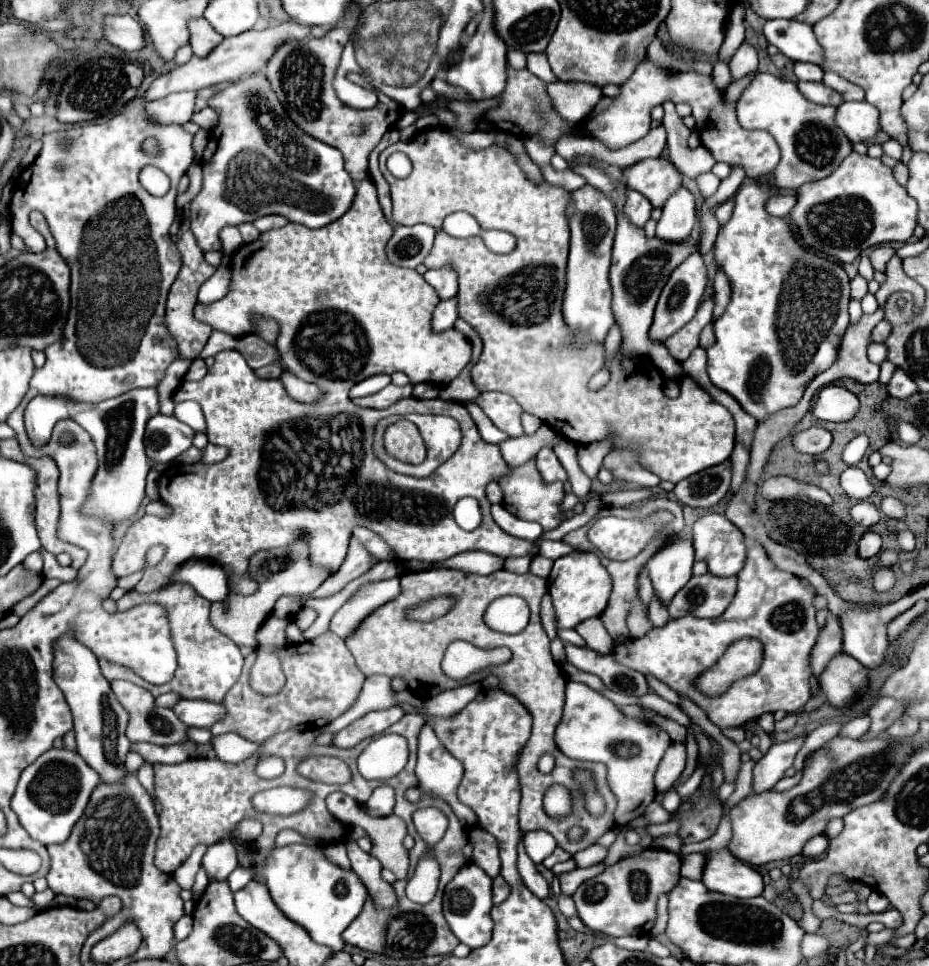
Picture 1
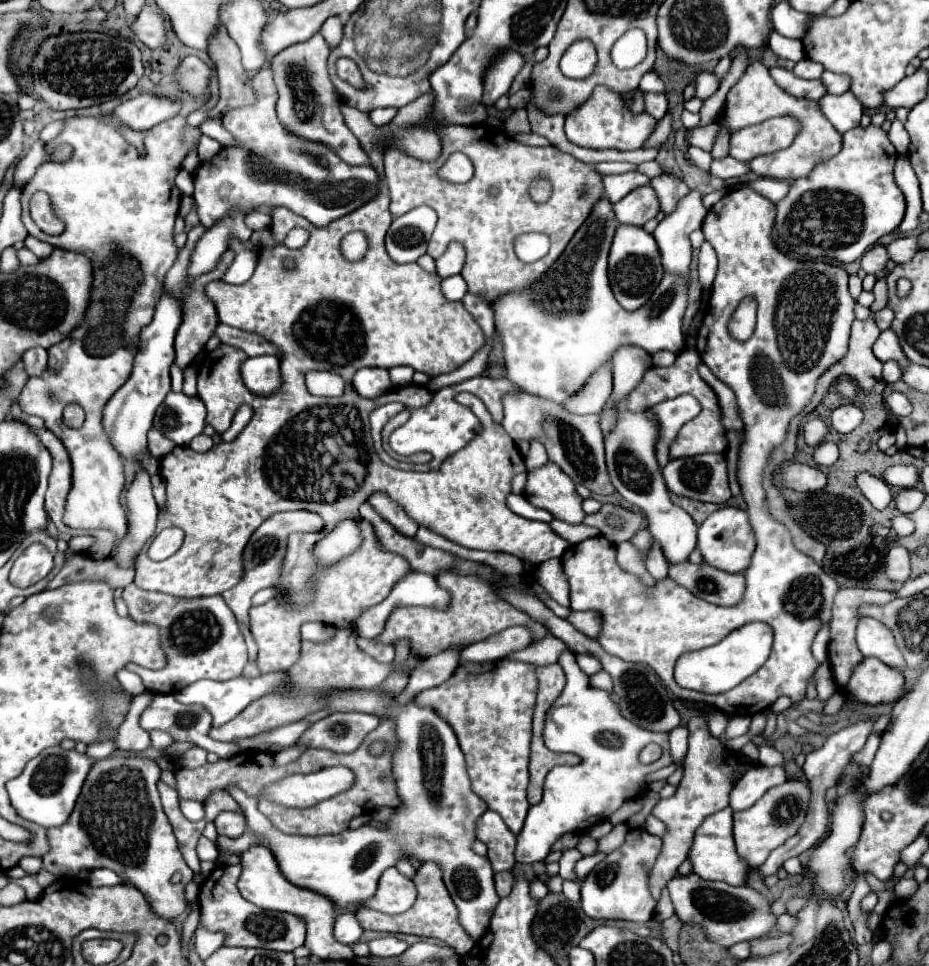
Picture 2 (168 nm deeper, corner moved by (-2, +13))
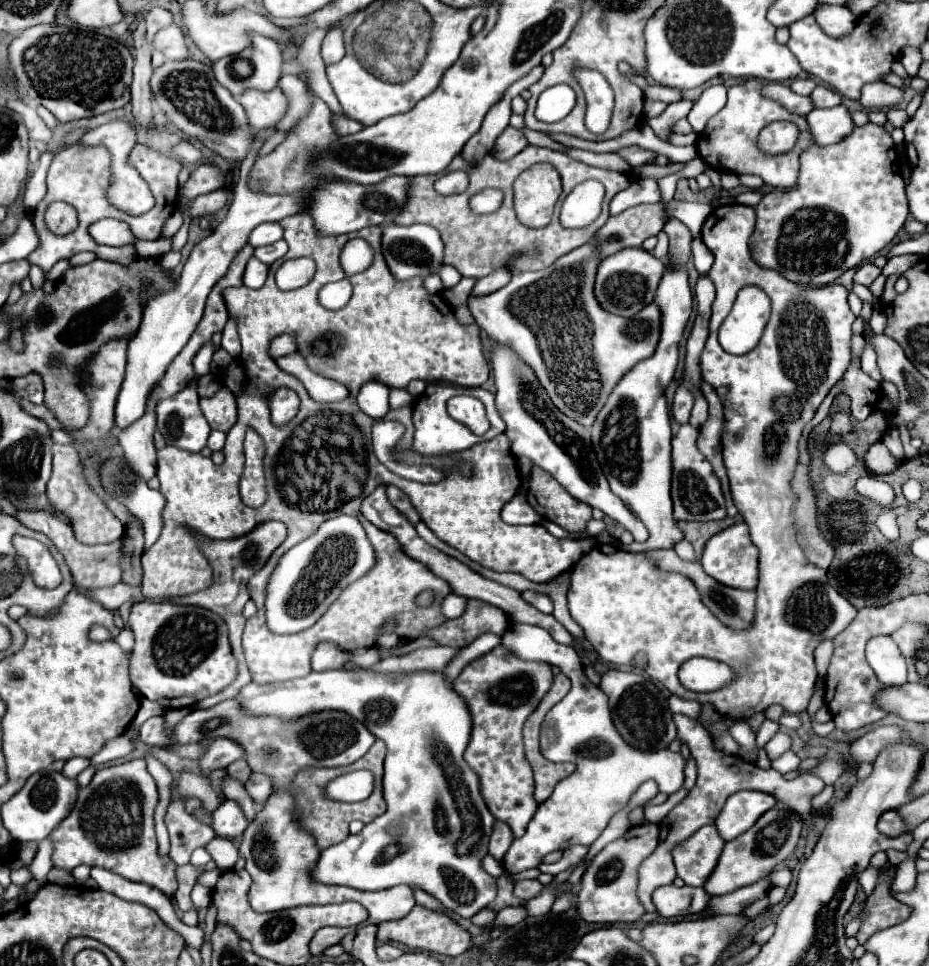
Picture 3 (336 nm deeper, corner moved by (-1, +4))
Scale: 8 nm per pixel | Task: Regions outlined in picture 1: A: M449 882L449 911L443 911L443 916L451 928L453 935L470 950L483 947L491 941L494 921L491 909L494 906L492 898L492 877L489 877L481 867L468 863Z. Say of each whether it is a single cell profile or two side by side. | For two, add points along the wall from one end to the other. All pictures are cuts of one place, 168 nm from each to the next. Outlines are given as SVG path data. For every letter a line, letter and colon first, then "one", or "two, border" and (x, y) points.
A: one

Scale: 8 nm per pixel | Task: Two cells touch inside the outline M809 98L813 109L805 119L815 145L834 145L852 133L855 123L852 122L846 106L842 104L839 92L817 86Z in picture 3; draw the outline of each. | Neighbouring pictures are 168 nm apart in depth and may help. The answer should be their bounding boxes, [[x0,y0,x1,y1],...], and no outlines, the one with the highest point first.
[[809,86,842,108],[805,104,855,146]]

